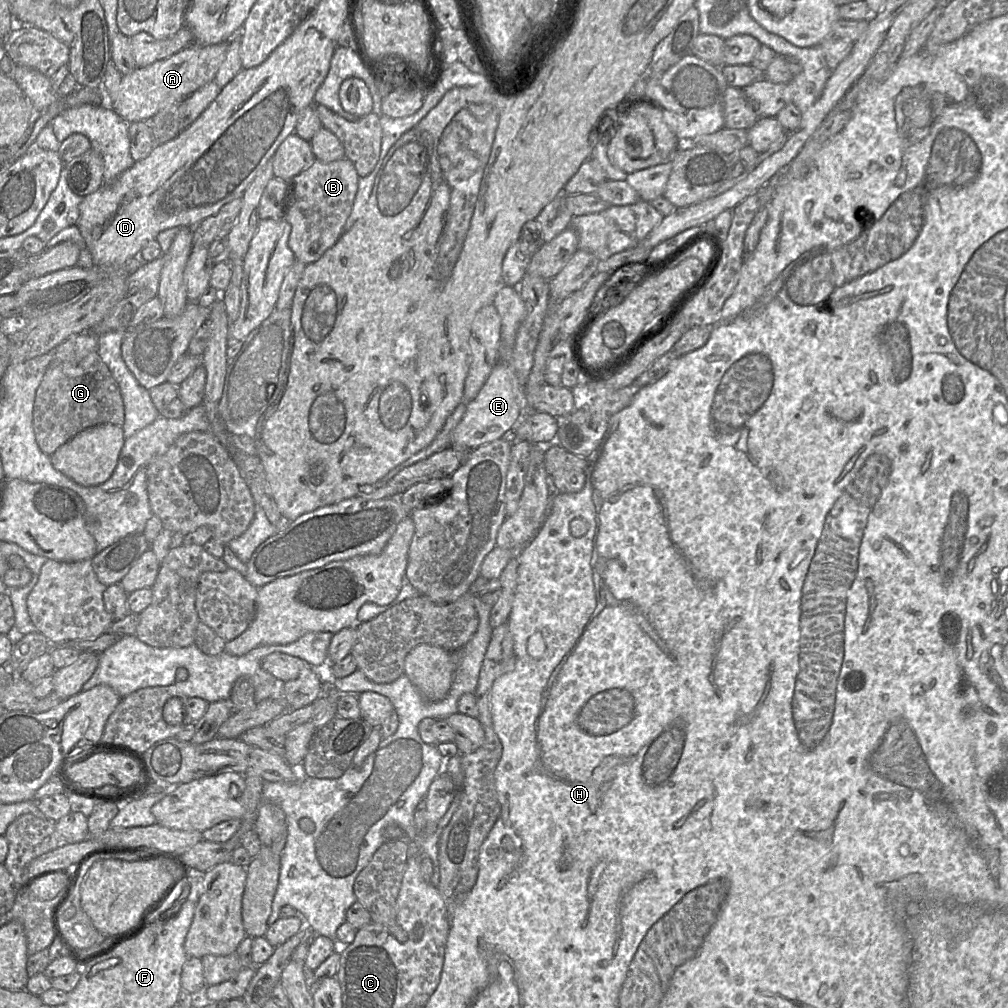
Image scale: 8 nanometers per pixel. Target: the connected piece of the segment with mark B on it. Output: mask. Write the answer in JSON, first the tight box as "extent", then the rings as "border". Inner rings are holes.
{"extent":[284,157,358,265],"border":[[[346,157],[333,162],[315,160],[290,180],[290,196],[293,196],[284,219],[291,225],[288,246],[296,259],[306,265],[312,263],[339,240],[352,211],[358,181],[357,171]]]}

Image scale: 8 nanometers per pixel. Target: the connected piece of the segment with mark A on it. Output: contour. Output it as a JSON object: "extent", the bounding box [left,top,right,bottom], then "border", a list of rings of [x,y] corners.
{"extent":[112,41,229,123],"border":[[[229,41],[213,45],[192,42],[165,59],[123,75],[112,102],[112,109],[127,123],[150,120],[160,110],[182,101],[192,92],[214,80],[226,56],[228,45]]]}

